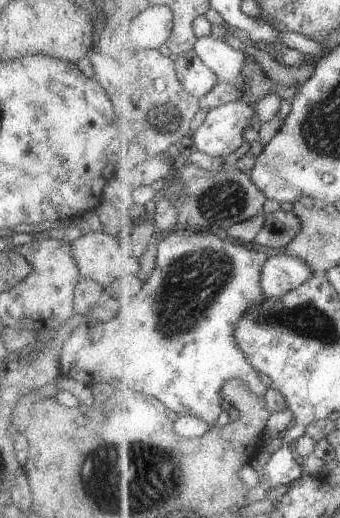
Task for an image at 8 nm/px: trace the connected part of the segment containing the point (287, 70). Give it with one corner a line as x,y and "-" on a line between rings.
253,41
247,42
247,46
243,48
246,54
253,58
258,66
265,72
265,75
272,79
275,84
282,86
295,86
307,82
315,72
316,64
323,56
306,55
303,64
287,65
277,62
276,55
271,57
271,54
258,50
253,46

